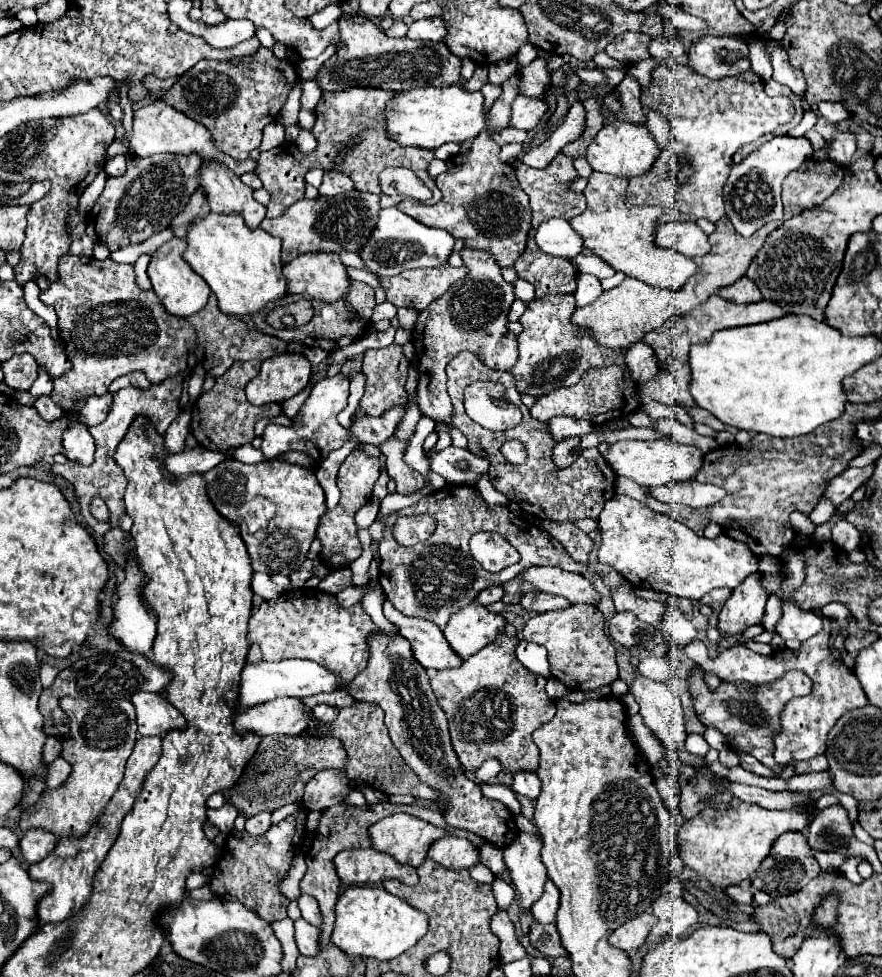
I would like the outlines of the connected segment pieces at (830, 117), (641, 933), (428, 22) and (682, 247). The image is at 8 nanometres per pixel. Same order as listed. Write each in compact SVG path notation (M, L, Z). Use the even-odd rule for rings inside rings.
M821 101L817 107L819 107L819 113L827 119L827 121L831 121L831 123L839 123L839 121L843 121L843 119L847 119L849 117L849 113L845 111L845 107L841 107L841 109L835 109L835 107L829 107L831 103L827 103L827 101Z
M641 913L635 919L629 919L627 923L623 923L619 929L615 929L609 935L609 943L613 943L613 947L621 947L627 953L633 949L639 949L645 943L655 923L657 919L653 919L651 913Z
M429 17L423 21L415 21L409 31L407 31L409 39L429 39L429 41L445 41L447 39L447 25L443 21L443 17Z
M681 221L659 227L655 233L655 243L657 247L675 249L685 257L705 255L711 249L707 235L695 223L681 223Z

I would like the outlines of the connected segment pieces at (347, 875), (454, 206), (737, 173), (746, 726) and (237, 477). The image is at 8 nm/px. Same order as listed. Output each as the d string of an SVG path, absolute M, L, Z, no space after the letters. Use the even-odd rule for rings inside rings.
M345 849L335 859L337 875L347 885L375 885L383 879L399 879L407 885L417 885L415 867L395 863L393 857L369 849Z
M487 133L479 135L473 141L469 153L459 153L459 155L451 157L447 161L447 171L437 177L437 187L443 191L443 199L437 205L427 207L419 201L409 199L409 201L399 203L397 209L401 209L403 213L407 213L409 217L417 219L419 223L423 223L427 227L447 229L455 239L465 241L467 249L491 253L499 267L513 267L517 257L525 251L527 235L531 231L531 211L529 211L529 197L517 183L515 169L499 159L499 151L501 151L501 147L497 143L493 143L493 139Z
M779 135L769 143L761 145L749 157L745 157L739 165L731 165L731 173L723 189L723 199L725 199L727 217L731 219L739 235L749 237L757 229L761 229L765 223L783 219L781 183L791 171L799 169L801 163L805 163L805 159L809 159L811 155L813 155L813 145L809 143L809 139Z
M696 666L687 679L687 689L691 693L699 721L703 725L711 725L719 729L727 737L731 749L745 749L751 755L755 755L763 765L779 773L783 767L777 765L773 759L773 749L775 749L773 735L779 731L779 713L783 711L783 705L789 699L807 695L811 691L811 679L803 675L801 671L789 671L775 683L769 683L763 687L721 683L717 691L709 691L703 678L704 670Z
M223 461L211 471L203 473L207 479L209 497L215 509L229 521L241 525L241 537L247 545L253 571L269 571L289 575L307 559L309 545L315 539L321 515L327 511L325 493L317 477L287 461L263 461L255 465L241 465L239 461ZM255 497L265 497L275 505L275 513L265 521L257 519L259 511L245 511L243 503Z

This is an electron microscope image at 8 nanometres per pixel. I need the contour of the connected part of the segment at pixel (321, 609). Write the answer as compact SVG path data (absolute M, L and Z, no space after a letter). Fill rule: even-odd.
M293 589L277 601L263 601L249 619L249 641L259 645L263 659L313 659L351 681L369 663L367 635L377 631L361 605L341 607L335 595L319 589Z

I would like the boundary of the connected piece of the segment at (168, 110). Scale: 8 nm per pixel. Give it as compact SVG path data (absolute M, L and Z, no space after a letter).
M145 105L135 111L133 135L131 135L129 147L131 147L131 153L135 153L137 157L149 157L155 153L179 153L179 155L195 153L203 161L217 159L217 163L225 163L235 175L243 175L247 171L253 171L257 165L251 159L235 161L235 159L229 159L229 155L221 155L221 151L217 151L217 145L213 143L213 135L209 135L207 127L201 127L201 123L195 123L187 115L183 115L181 111L173 111L173 107L167 107L167 105Z

